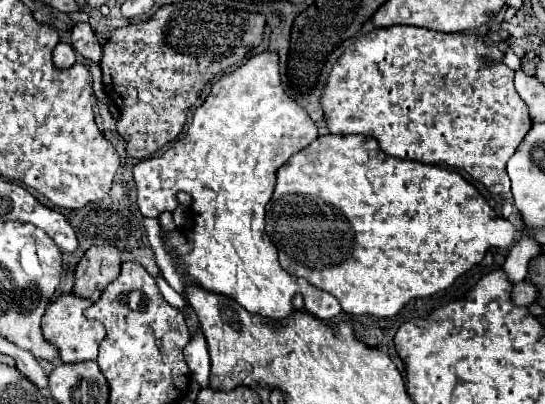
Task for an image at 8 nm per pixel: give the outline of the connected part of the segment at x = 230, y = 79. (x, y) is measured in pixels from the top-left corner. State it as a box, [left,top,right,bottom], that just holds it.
[133,53,341,321]

